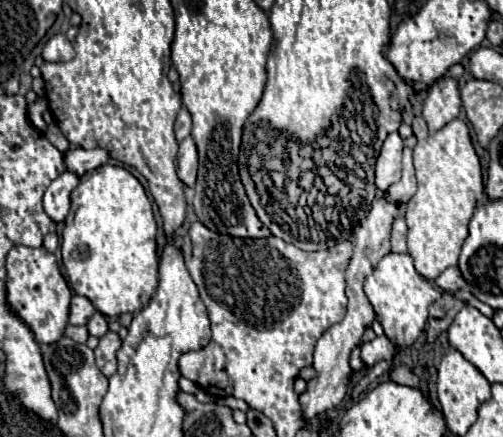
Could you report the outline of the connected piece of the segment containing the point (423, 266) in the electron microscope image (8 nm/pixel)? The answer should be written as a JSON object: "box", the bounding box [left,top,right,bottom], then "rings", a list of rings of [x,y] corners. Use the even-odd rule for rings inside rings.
{"box":[407,92,483,281],"rings":[[[426,92],[412,93],[409,100],[414,109],[412,130],[417,137],[413,149],[413,163],[419,189],[407,205],[407,245],[409,255],[415,261],[415,269],[429,281],[435,281],[447,267],[457,265],[461,247],[469,237],[469,219],[479,199],[483,199],[483,173],[475,153],[469,127],[463,119],[453,119],[443,129],[429,133],[425,119],[421,117],[421,100]]]}

